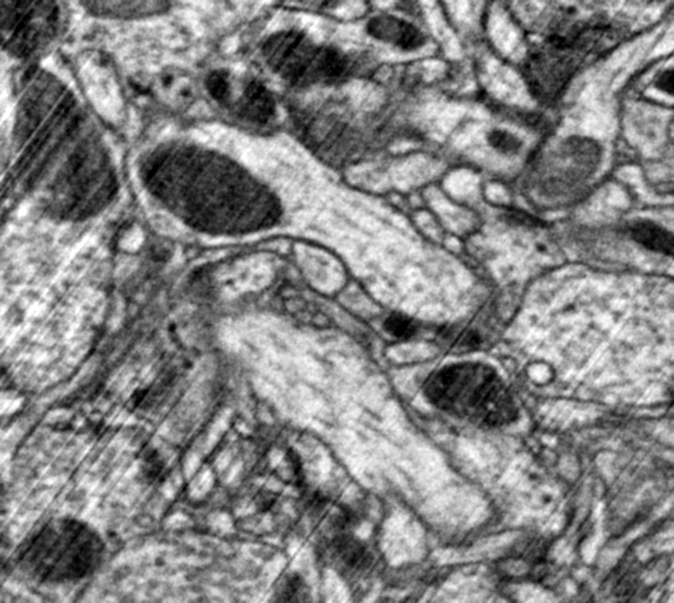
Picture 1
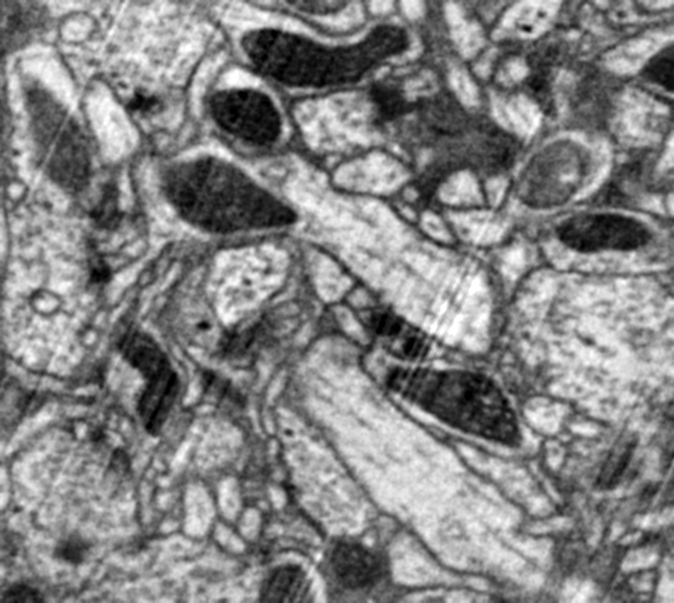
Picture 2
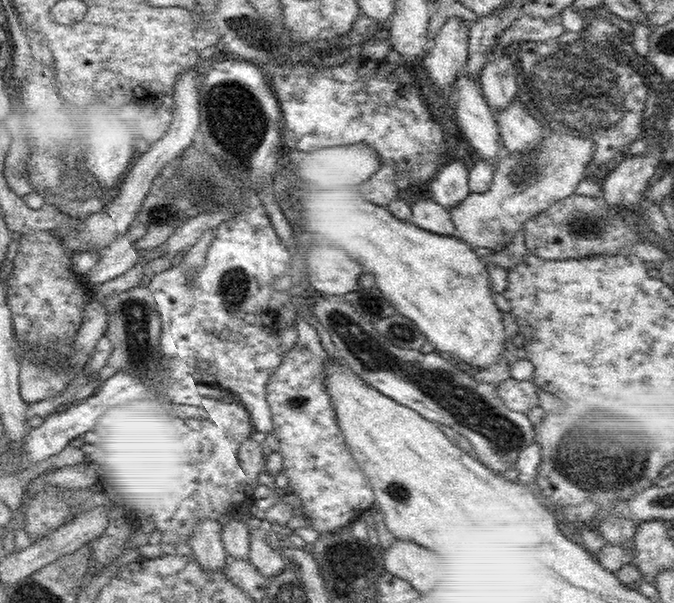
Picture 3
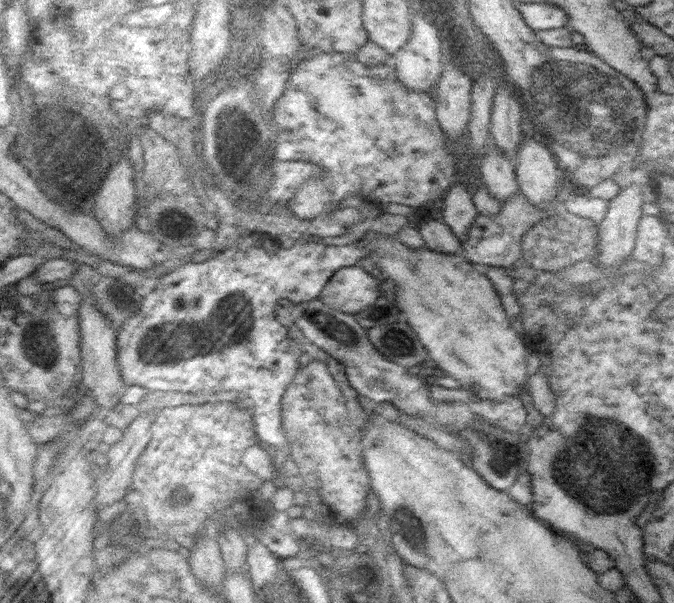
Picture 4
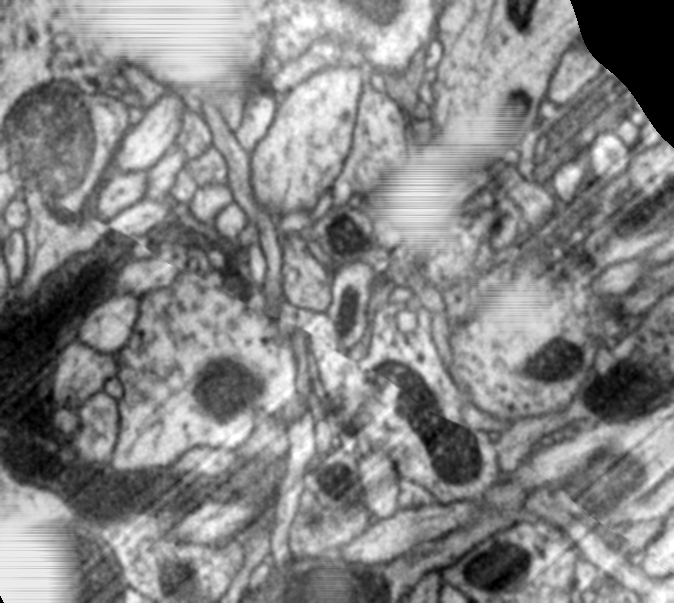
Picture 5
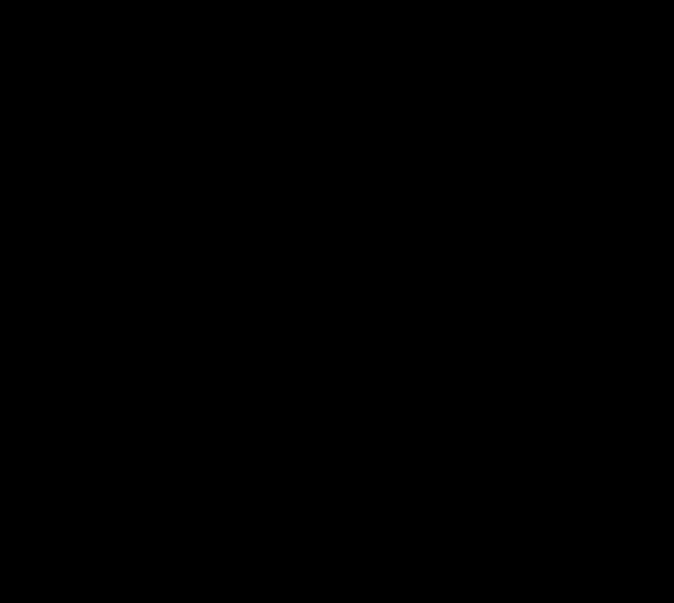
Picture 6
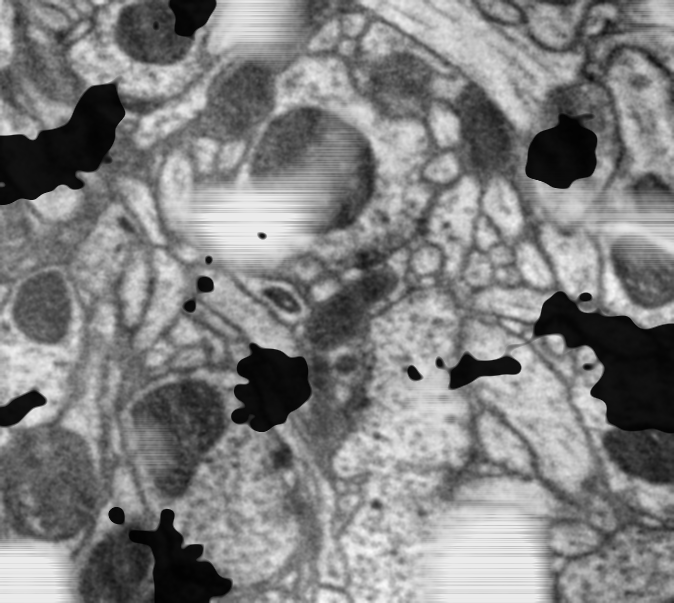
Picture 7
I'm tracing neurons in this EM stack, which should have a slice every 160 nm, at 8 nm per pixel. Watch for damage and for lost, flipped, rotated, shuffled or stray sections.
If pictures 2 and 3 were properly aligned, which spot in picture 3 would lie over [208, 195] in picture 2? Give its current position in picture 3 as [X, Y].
[201, 181]

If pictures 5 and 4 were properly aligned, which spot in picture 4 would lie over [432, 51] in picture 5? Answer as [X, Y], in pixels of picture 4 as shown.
[514, 499]

